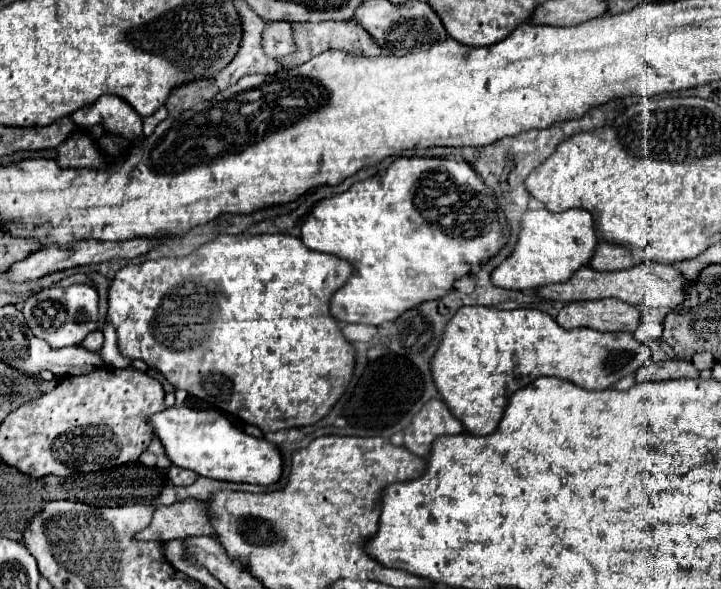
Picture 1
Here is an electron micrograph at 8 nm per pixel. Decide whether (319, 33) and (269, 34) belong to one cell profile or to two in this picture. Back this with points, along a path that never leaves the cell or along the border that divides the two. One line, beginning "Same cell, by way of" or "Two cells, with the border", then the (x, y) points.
Two cells, with the border (280, 59), (296, 52), (296, 44), (294, 41), (294, 29), (292, 23)

